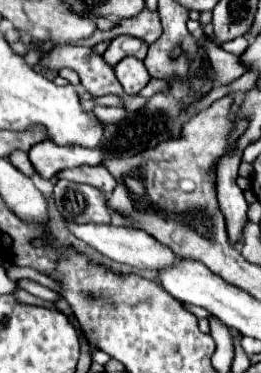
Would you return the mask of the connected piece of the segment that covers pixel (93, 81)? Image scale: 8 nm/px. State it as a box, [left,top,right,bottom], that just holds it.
[39,45,125,97]

